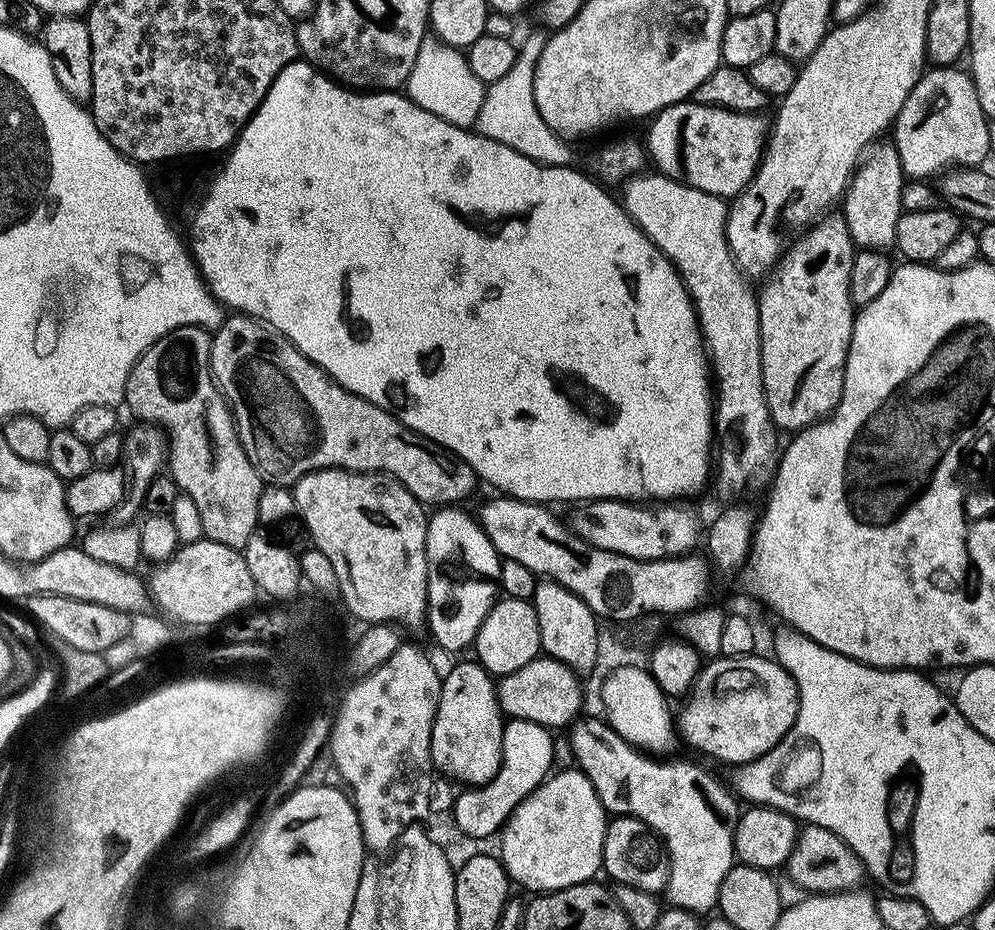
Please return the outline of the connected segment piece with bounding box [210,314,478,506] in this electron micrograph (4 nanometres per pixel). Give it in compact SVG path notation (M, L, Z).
M243 314L229 315L225 319L223 326L212 332L210 366L212 367L212 377L216 383L216 387L219 388L220 393L222 393L224 399L228 402L228 407L232 410L232 420L236 423L238 438L242 442L242 446L246 450L250 462L255 464L257 469L263 473L269 485L294 486L306 474L317 472L323 468L341 468L347 472L374 472L397 480L403 488L410 490L410 494L414 494L414 498L425 506L431 506L431 504L434 504L433 506L459 505L462 502L459 500L466 499L475 490L476 484L478 485L476 472L466 461L459 460L457 456L444 451L433 440L426 440L423 436L419 436L414 430L410 430L405 426L397 416L393 416L391 412L382 410L378 406L374 406L374 402L370 402L366 398L362 398L358 394L346 390L337 380L331 380L317 364L310 362L310 358L306 358L306 354L299 352L291 342L279 334L273 334L261 321L253 320L250 316Z

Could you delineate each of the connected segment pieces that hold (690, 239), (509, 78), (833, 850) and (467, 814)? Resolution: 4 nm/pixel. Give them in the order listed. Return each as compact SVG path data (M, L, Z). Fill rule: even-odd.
M637 174L623 185L622 203L632 221L675 266L696 308L714 377L714 488L716 484L724 502L736 502L756 486L767 489L778 463L778 429L768 413L762 382L760 302L728 245L728 204L680 180L648 175Z
M543 32L530 33L523 42L519 43L514 66L505 77L496 82L487 85L482 102L482 109L479 111L475 122L477 133L490 138L492 141L502 142L503 145L510 146L511 149L518 150L524 157L530 157L531 160L538 161L541 164L558 165L567 167L573 160L572 152L565 139L562 139L556 132L550 130L542 116L538 113L537 103L534 101L534 74L536 73L536 63L541 57L542 50L545 48L547 35Z
M804 824L796 833L794 850L786 865L786 874L802 888L806 894L827 894L829 892L851 892L859 889L866 880L864 863L846 846L838 834L817 824Z
M509 719L504 726L502 734L502 766L498 774L489 784L469 787L456 800L456 809L453 810L452 816L456 819L456 824L468 836L473 836L476 840L484 840L487 836L495 837L503 829L504 824L508 821L509 816L524 801L531 792L548 779L552 768L552 736L553 733L542 727L538 722L526 722L525 720Z

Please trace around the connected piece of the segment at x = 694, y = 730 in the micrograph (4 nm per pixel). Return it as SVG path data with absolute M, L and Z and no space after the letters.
M720 654L701 667L690 695L683 701L684 709L678 712L678 732L683 743L685 740L690 747L727 766L739 766L758 759L786 738L800 709L800 691L795 678L782 665L775 659L767 660L758 655L728 657Z

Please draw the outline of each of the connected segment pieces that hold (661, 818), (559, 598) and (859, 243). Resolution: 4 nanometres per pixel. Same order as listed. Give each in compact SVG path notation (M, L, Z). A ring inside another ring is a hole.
M585 715L583 718L577 719L571 725L570 731L567 733L568 744L572 747L572 756L575 767L586 774L586 778L590 778L590 782L594 786L594 790L598 794L598 798L602 802L605 813L617 816L633 816L642 822L646 822L648 827L656 833L664 842L665 848L668 850L668 862L670 864L670 874L668 875L668 886L666 889L667 903L673 908L681 908L682 910L690 910L697 914L708 914L713 911L720 903L720 891L722 890L722 882L726 878L726 874L734 866L734 853L732 851L732 830L736 826L736 818L740 815L742 808L738 803L737 797L734 795L731 787L727 783L724 784L712 772L707 772L700 764L691 764L688 760L668 760L672 758L657 758L655 755L647 752L641 752L632 744L627 744L619 734L611 728L603 719L595 716Z
M546 579L537 583L530 603L538 618L541 653L570 666L577 674L592 672L598 659L599 634L602 628L590 606L586 606L586 602L578 598L578 594L566 590L566 586Z
M876 142L865 151L848 182L848 190L842 200L842 215L850 230L852 243L860 250L891 249L896 242L898 218L904 207L903 196L906 177L898 150L892 142Z

